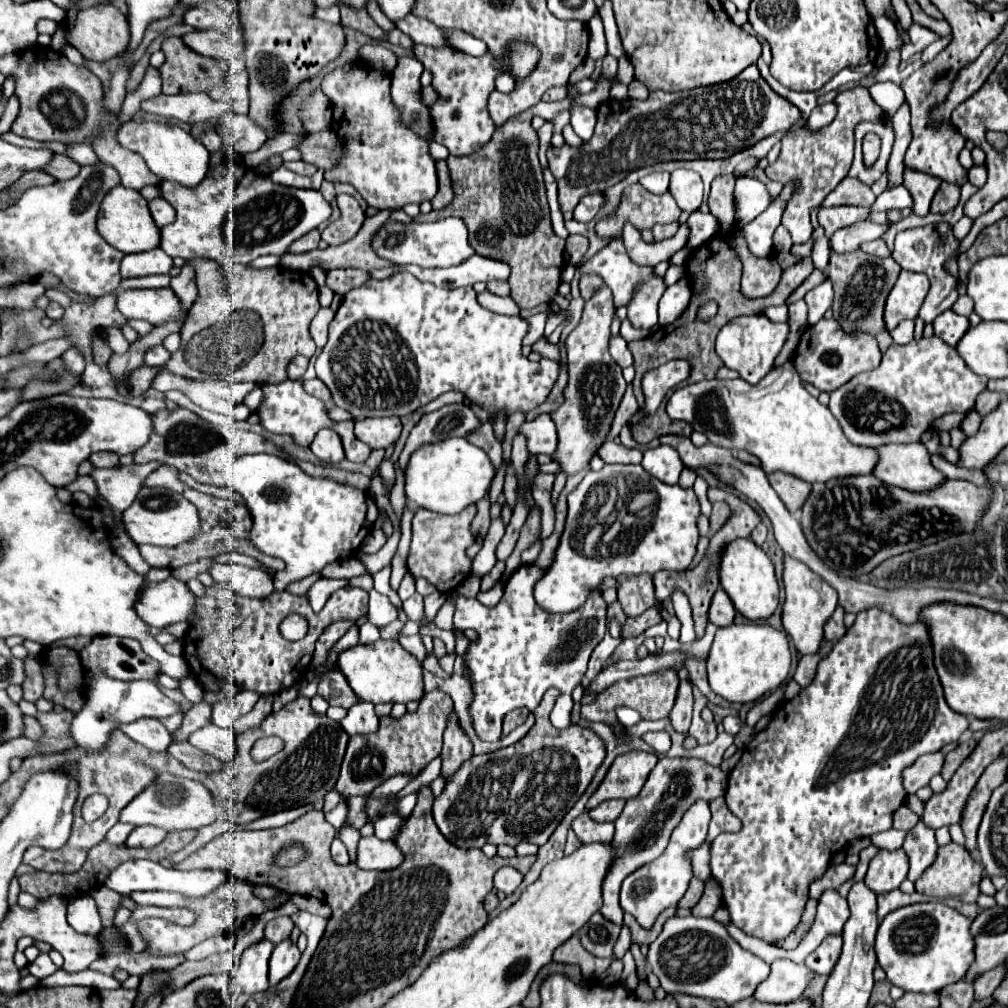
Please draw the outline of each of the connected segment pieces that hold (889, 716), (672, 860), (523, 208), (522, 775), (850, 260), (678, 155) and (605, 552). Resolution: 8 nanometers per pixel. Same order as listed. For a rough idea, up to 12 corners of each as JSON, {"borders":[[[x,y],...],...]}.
{"borders":[[[866,609],[728,775],[732,923],[780,941],[834,851],[960,739],[928,625]],[[694,803],[666,851],[624,879],[620,905],[652,929],[694,877],[708,803]],[[532,111],[446,159],[472,249],[510,265],[520,309],[558,303]],[[588,727],[474,755],[434,801],[462,849],[544,845],[606,759]],[[832,253],[834,319],[884,353],[884,305],[900,267],[892,257]],[[756,67],[598,105],[548,147],[562,211],[660,161],[724,159],[800,111]],[[588,471],[534,591],[568,613],[604,577],[684,571],[692,489]]]}

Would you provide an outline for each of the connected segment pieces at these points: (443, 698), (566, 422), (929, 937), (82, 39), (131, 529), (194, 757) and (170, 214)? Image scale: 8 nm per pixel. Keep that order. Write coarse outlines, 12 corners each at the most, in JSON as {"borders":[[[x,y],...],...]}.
{"borders":[[[426,693],[412,713],[352,735],[336,791],[367,796],[418,775],[442,751],[452,699]],[[612,292],[586,301],[566,337],[564,403],[550,457],[580,473],[626,391],[608,353]],[[940,901],[880,923],[876,955],[902,991],[932,993],[974,963],[972,919]],[[114,5],[78,11],[64,23],[68,45],[84,59],[118,57],[130,35]],[[140,489],[122,521],[136,545],[194,539],[198,515],[180,493]],[[176,741],[168,753],[184,767],[212,773],[224,765],[188,741]],[[166,199],[150,201],[150,213],[160,229],[176,217]]]}

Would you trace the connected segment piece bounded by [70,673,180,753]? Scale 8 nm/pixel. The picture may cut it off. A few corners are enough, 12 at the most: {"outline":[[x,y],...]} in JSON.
{"outline":[[96,673],[72,719],[76,749],[100,753],[112,731],[178,711],[152,681]]}

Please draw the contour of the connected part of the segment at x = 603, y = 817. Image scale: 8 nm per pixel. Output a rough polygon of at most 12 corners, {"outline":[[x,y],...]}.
{"outline":[[626,799],[600,803],[590,815],[594,821],[614,823],[620,817]]}

